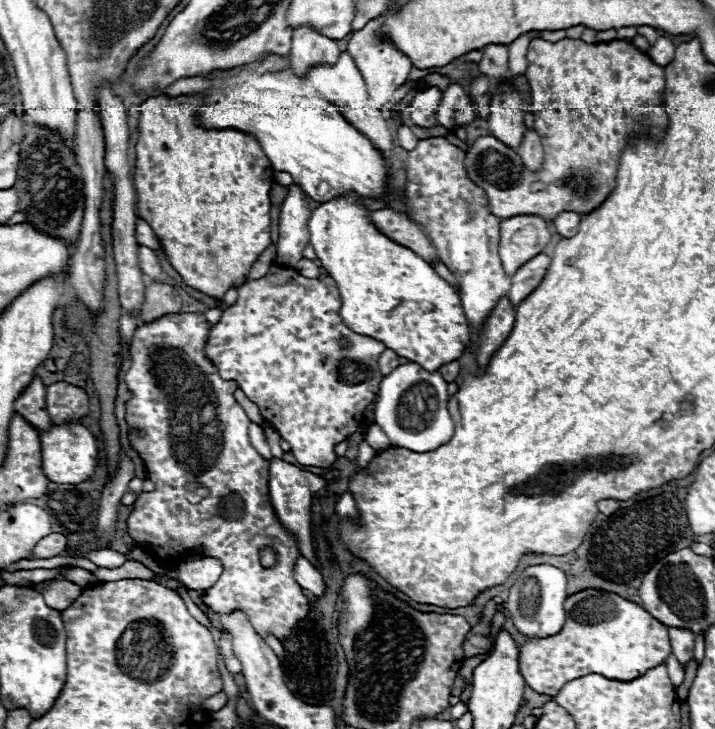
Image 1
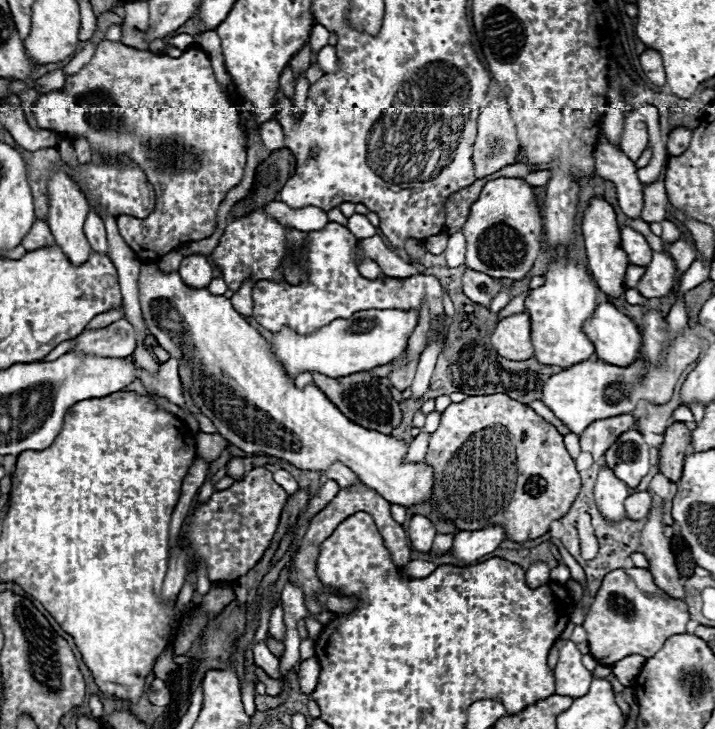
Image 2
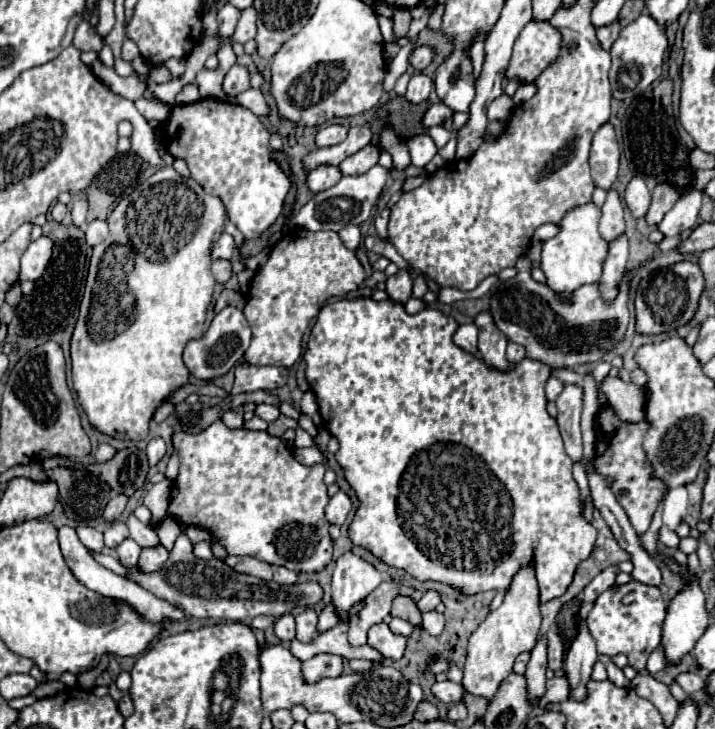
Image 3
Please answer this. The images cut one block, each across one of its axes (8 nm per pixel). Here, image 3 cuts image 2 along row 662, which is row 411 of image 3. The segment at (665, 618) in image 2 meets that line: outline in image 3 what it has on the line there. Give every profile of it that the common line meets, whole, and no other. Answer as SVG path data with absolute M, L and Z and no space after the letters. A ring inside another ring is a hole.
M604 406L596 418L596 432L598 432L596 470L602 476L614 480L612 492L616 492L616 500L620 500L620 506L628 512L628 520L632 520L632 526L636 528L638 536L642 536L648 530L656 506L666 492L664 484L658 478L652 478L652 466L642 450L642 436L646 430L648 430L646 420L638 424L622 422L612 406Z

